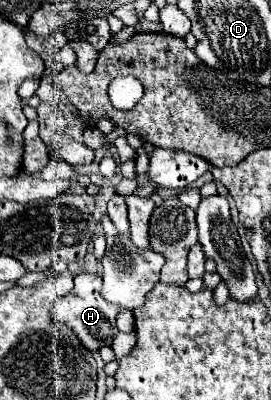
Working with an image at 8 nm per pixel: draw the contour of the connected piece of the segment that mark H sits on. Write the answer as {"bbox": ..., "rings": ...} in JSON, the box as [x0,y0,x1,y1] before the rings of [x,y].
{"bbox":[52,274,122,352],"rings":[[[78,274],[74,276],[74,288],[68,296],[64,296],[52,310],[52,318],[72,328],[72,332],[78,336],[82,346],[90,352],[98,352],[102,346],[110,346],[114,336],[118,334],[116,328],[116,316],[122,310],[118,304],[110,304],[102,298],[102,278],[98,274]]]}

